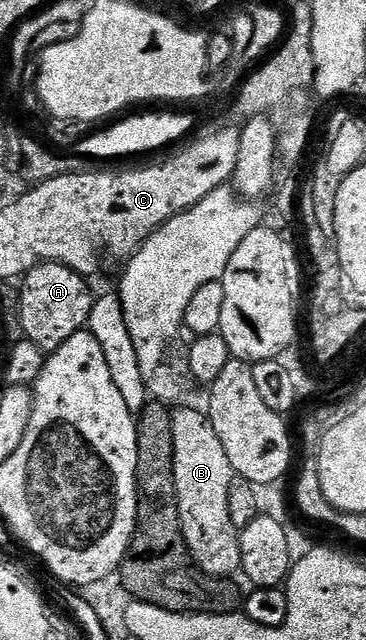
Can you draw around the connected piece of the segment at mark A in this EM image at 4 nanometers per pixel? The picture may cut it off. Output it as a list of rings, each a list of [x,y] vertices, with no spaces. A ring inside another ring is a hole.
[[[43,263],[36,264],[34,268],[25,273],[21,284],[21,328],[24,339],[27,339],[40,348],[42,353],[48,354],[59,350],[71,334],[82,331],[89,323],[89,315],[93,309],[95,292],[89,289],[90,281],[65,264]]]

